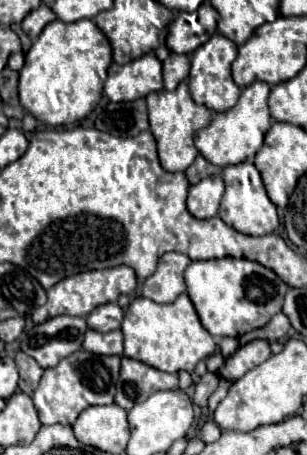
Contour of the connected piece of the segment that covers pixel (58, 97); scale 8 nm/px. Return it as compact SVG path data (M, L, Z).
M54 20L26 52L18 86L20 104L42 124L72 126L86 118L88 112L100 102L110 64L112 48L92 20L78 20L70 24Z

